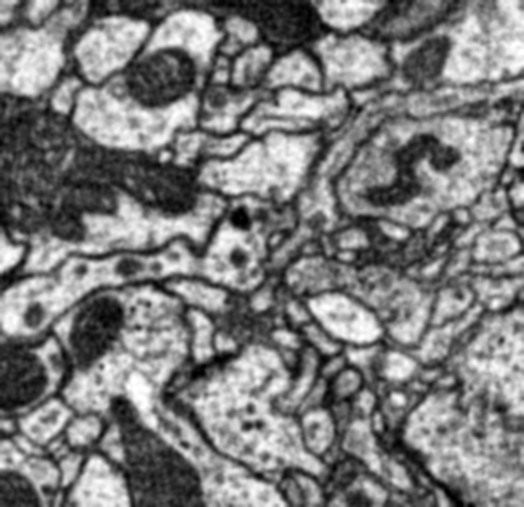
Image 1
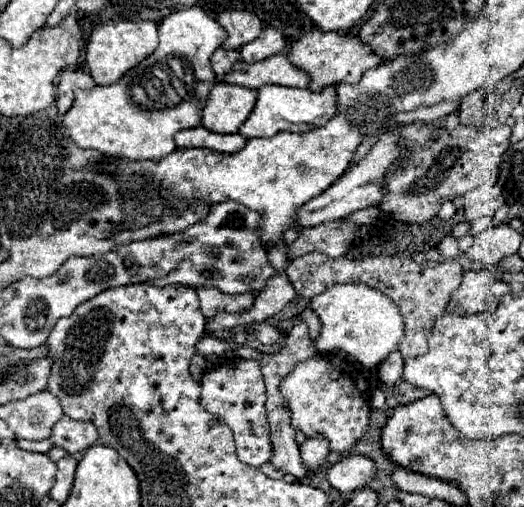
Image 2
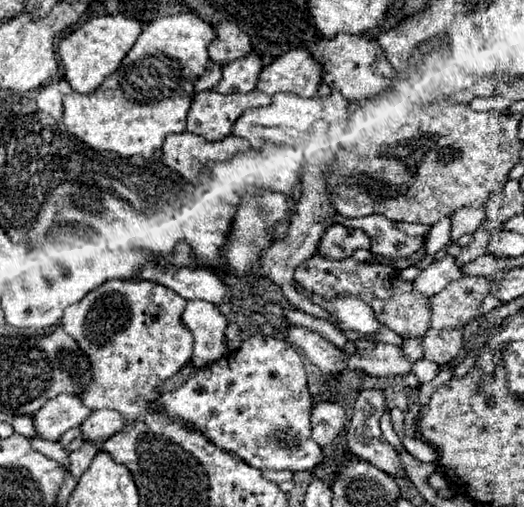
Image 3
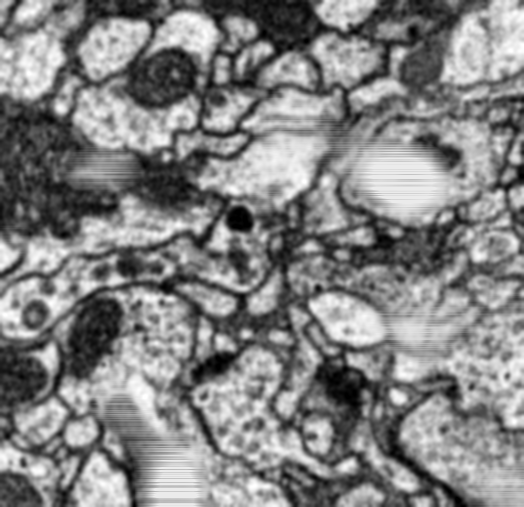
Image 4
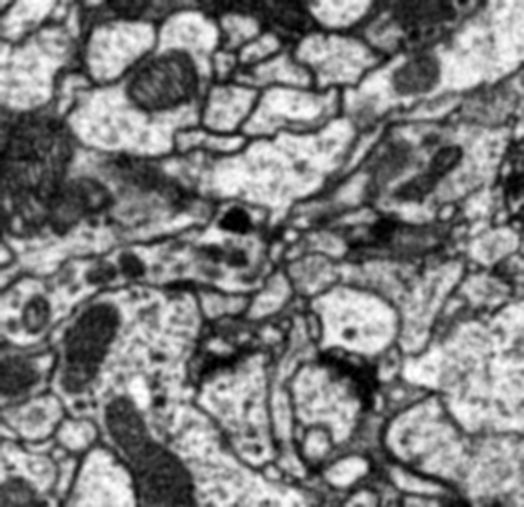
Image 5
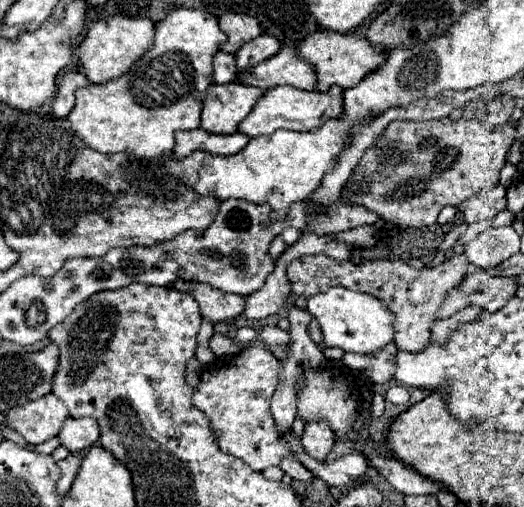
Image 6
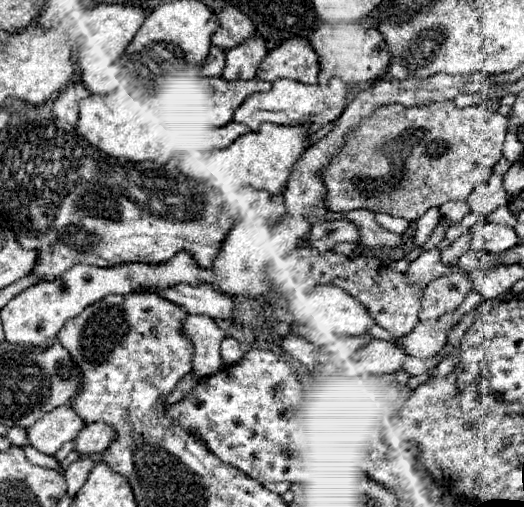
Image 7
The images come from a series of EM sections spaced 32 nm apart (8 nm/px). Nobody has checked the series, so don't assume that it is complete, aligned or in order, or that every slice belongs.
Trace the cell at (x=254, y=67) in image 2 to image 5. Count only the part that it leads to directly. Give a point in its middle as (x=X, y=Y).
(x=281, y=70)

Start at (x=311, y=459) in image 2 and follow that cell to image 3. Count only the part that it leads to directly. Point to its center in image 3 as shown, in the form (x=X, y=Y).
(x=329, y=419)

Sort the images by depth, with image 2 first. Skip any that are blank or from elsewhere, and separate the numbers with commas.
2, 5, 6, 4, 1, 7, 3

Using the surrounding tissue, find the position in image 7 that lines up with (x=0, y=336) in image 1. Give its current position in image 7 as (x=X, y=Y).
(x=6, y=345)

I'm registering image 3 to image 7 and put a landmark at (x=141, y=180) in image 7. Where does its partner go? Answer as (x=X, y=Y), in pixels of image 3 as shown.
(x=126, y=175)

